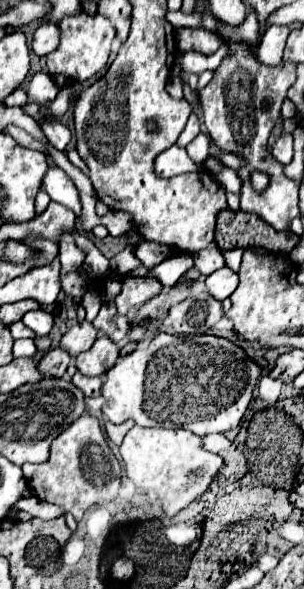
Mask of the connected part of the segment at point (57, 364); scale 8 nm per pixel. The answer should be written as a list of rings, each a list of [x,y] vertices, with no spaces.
[[[53,348],[49,352],[45,352],[45,356],[41,358],[39,362],[39,370],[49,374],[49,376],[55,376],[55,378],[61,378],[69,366],[73,356],[67,354],[67,350],[61,350],[61,348]]]

